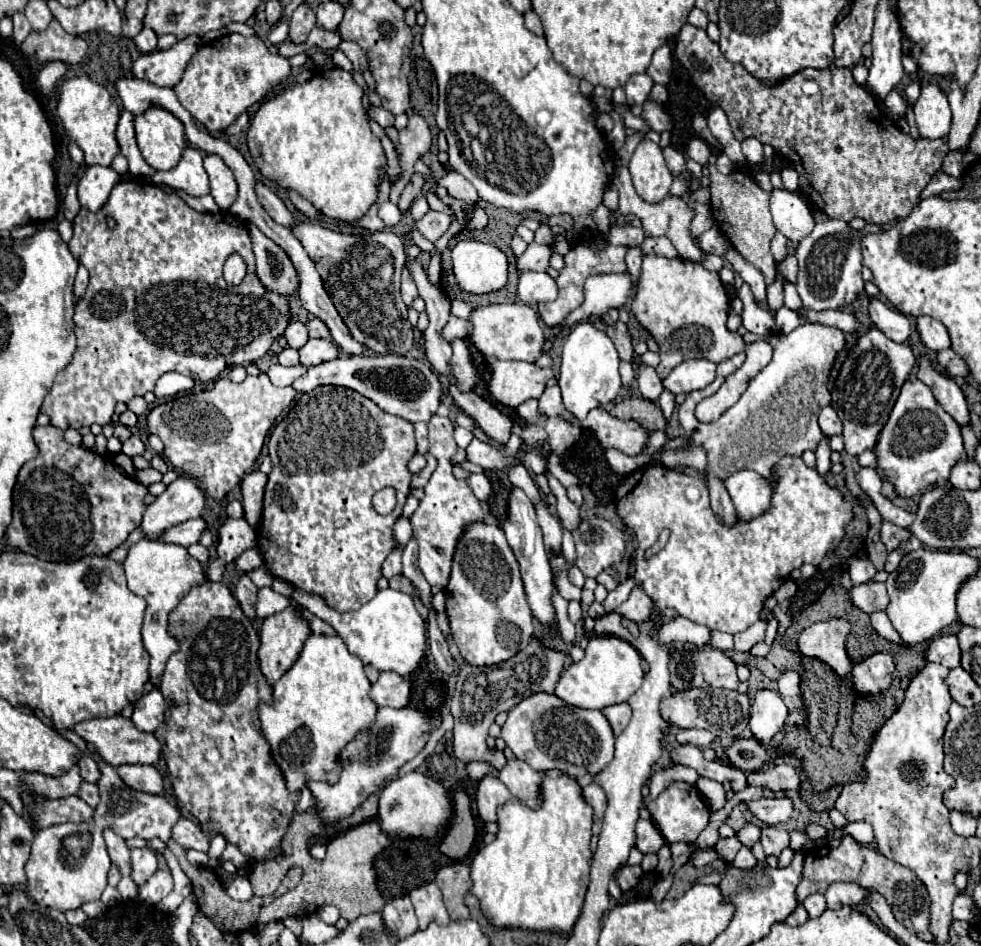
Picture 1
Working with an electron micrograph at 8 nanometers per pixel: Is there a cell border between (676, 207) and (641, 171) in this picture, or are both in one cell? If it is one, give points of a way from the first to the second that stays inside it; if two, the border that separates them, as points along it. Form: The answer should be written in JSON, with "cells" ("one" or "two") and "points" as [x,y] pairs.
{"cells":"two","points":[[629,166],[634,189],[646,203],[661,203],[664,199],[671,196]]}

